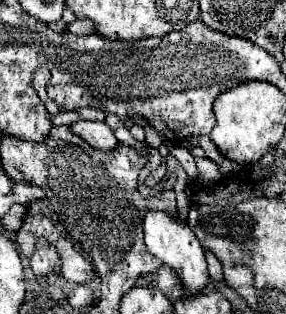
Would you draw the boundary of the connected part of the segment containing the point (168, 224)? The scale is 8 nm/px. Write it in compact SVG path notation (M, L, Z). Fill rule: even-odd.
M151 211L151 213L147 213L147 217L143 221L143 229L145 229L145 245L147 245L149 253L153 253L159 261L167 263L179 275L187 297L193 297L203 287L207 287L209 271L207 271L205 251L201 249L197 237L193 237L187 223L179 223L177 217L165 215L161 211Z

